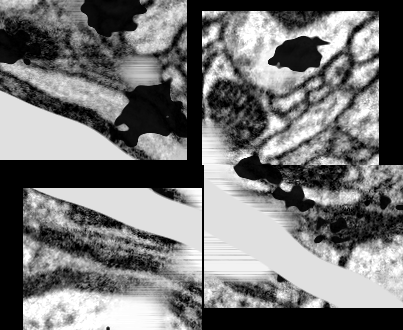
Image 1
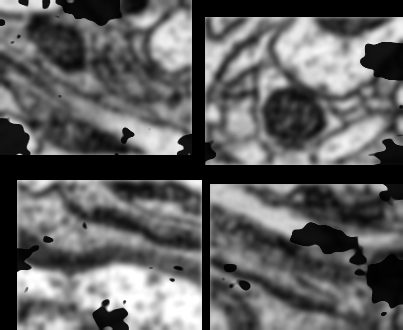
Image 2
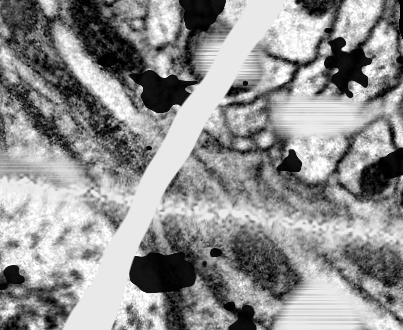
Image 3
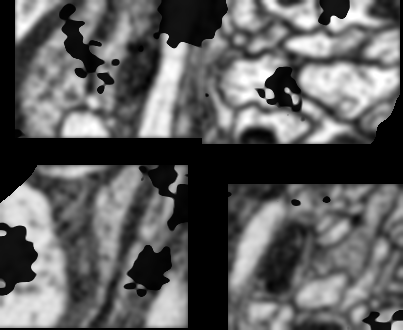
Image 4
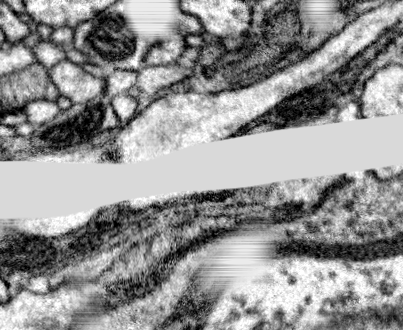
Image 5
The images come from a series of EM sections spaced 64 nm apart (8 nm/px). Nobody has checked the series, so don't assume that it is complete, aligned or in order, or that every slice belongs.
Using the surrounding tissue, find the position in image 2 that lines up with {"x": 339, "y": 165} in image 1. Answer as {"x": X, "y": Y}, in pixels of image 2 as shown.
{"x": 378, "y": 210}

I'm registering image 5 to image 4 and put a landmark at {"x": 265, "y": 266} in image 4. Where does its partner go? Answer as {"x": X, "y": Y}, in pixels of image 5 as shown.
{"x": 86, "y": 140}

